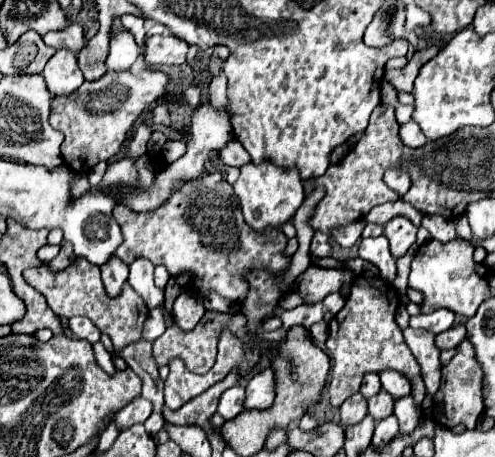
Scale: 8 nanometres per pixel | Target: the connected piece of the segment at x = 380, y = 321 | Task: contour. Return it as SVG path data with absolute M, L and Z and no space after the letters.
M356 277L350 287L350 295L346 299L346 305L342 311L330 321L330 335L326 341L326 353L332 359L332 371L330 371L330 403L332 407L340 407L350 395L360 391L362 377L370 371L380 373L384 369L394 369L408 377L412 383L412 397L416 401L416 407L422 407L422 401L426 397L424 381L420 375L420 365L416 357L410 353L402 329L396 323L396 311L400 305L400 295L396 293L394 285L384 281L382 277L366 279Z

